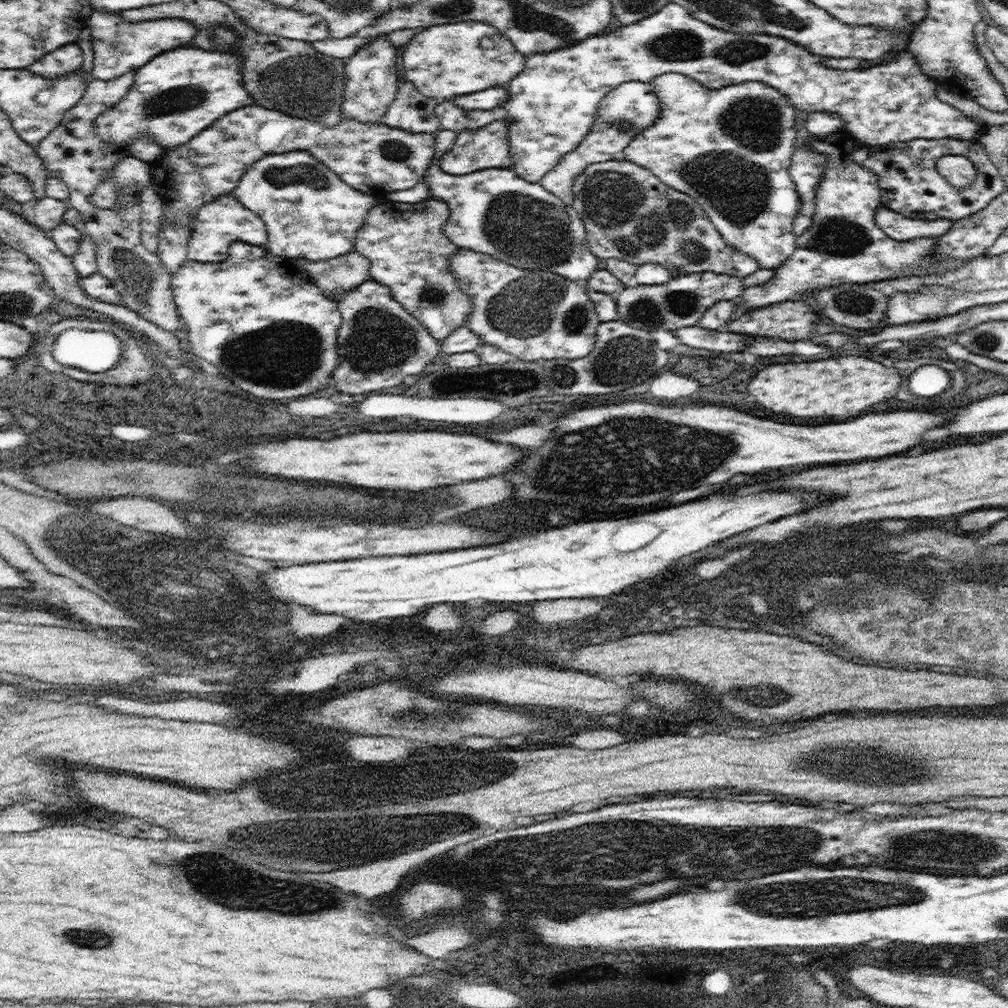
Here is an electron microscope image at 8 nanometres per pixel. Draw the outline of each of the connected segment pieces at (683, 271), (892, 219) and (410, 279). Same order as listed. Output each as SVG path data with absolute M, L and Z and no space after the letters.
M620 158L596 162L574 179L572 206L585 226L587 242L598 258L618 258L636 265L656 263L670 271L671 278L706 271L743 278L755 273L757 262L728 246L704 209L688 194L664 184L651 170Z
M880 205L875 212L875 223L891 238L907 242L915 238L938 237L946 234L953 225L952 219L922 219L906 218L903 214L894 212Z
M384 197L378 204L374 205L363 222L363 227L358 230L355 242L356 246L354 250L363 254L366 258L369 258L371 262L371 279L379 282L380 284L386 285L392 296L410 313L412 316L416 317L423 325L430 331L430 334L440 343L459 326L465 325L466 319L472 310L471 298L458 286L455 274L453 273L452 267L450 266L451 256L455 255L459 248L456 247L451 240L447 237L447 234L443 231L443 226L445 222L448 222L449 208L448 205L443 200L436 200L435 198L426 198L417 203L403 203L394 202L392 200L387 200Z

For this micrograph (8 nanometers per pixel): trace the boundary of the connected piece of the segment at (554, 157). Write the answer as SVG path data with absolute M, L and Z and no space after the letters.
M671 2L667 6L664 6L660 11L648 16L648 18L643 18L642 20L638 20L638 22L633 22L631 25L616 26L613 30L610 30L610 32L606 32L600 36L588 38L582 42L576 42L576 44L567 46L567 48L564 47L563 49L553 50L551 53L538 53L526 56L524 70L519 72L516 75L516 78L513 78L509 82L508 88L506 88L509 92L508 102L500 107L504 110L503 117L505 115L505 118L509 120L507 123L509 128L511 159L513 162L511 168L514 169L516 174L521 176L524 180L539 183L542 180L542 177L547 172L550 172L550 170L552 170L560 162L560 159L565 154L572 152L580 144L580 142L582 142L582 139L588 134L588 131L590 128L592 128L592 125L596 120L601 100L604 98L604 96L606 96L606 94L608 94L608 92L615 89L617 86L620 86L620 84L623 82L640 81L651 83L657 76L668 72L688 75L696 80L696 82L702 84L702 86L716 90L724 88L725 86L737 85L746 81L765 82L766 84L773 86L779 93L789 96L788 102L790 102L790 104L792 104L797 111L805 113L838 113L842 122L845 124L846 130L848 130L858 142L862 142L868 146L888 145L892 142L910 142L915 138L923 138L928 140L942 138L975 140L980 135L980 131L982 130L983 126L977 122L971 121L964 113L960 112L960 110L956 110L956 108L953 108L950 106L950 104L941 102L939 98L936 98L935 90L938 86L937 82L934 78L930 78L927 74L923 73L923 70L920 68L916 57L907 49L904 51L898 51L898 53L896 53L896 57L894 57L894 60L889 63L879 63L878 65L864 68L861 71L860 69L830 69L830 67L826 67L826 65L822 63L825 59L826 56L812 54L803 46L800 46L788 39L784 39L783 37L756 33L740 34L714 28L708 23L702 22L702 20L698 18L694 18L694 16L692 16L692 14L690 14L686 8Z

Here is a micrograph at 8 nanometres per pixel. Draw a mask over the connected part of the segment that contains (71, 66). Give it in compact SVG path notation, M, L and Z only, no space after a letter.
M68 43L45 54L27 69L44 78L65 78L82 66L82 51L77 43Z

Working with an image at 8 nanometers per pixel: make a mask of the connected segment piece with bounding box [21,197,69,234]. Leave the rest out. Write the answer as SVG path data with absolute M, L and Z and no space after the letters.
M44 197L37 200L32 209L24 211L21 216L30 224L38 226L46 233L63 222L63 216L69 204L57 198Z

